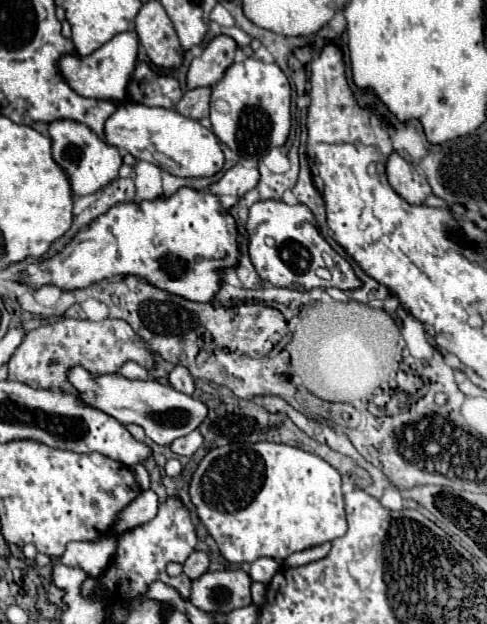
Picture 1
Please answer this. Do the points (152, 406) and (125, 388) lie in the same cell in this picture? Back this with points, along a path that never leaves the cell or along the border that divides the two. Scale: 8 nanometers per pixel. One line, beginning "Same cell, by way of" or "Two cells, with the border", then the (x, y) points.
Same cell, by way of (153, 404)

